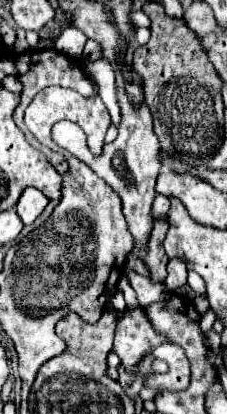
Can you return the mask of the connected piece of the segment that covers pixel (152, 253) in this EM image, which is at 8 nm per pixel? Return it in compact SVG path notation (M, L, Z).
M156 221L154 229L150 233L150 239L148 239L148 249L146 249L146 255L144 255L144 263L150 271L150 281L152 283L162 283L166 279L168 257L166 257L164 247L162 247L166 231L168 231L168 223L166 221Z

